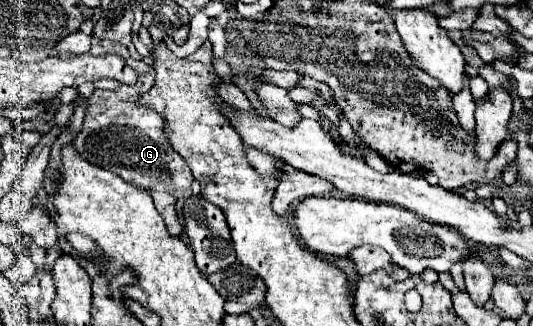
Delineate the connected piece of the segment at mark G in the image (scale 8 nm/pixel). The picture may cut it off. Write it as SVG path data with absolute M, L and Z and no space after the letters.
M151 68L137 70L139 78L135 84L123 84L119 90L95 90L87 100L87 112L83 130L75 138L77 152L91 164L109 168L119 174L125 182L133 186L149 188L149 194L155 202L155 208L165 220L165 226L171 236L179 238L183 228L177 220L175 204L185 194L191 194L193 174L183 158L171 148L169 140L163 134L163 118L147 108L139 108L137 100L153 86L155 74Z

